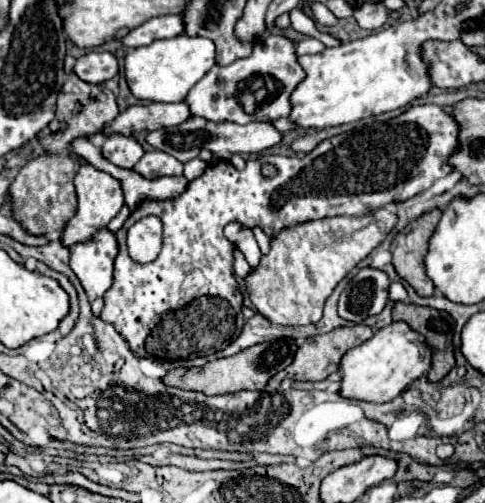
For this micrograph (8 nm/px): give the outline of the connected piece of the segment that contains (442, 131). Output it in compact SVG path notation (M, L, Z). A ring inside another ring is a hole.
M418 105L418 107L410 107L406 113L402 113L400 117L396 119L390 119L386 123L374 123L374 127L364 127L364 131L350 131L350 133L342 133L342 135L336 135L336 137L330 137L326 141L322 141L312 153L304 155L304 157L282 157L282 155L264 155L264 157L258 157L258 159L250 159L246 161L246 167L242 171L234 169L232 163L228 161L220 161L220 163L214 163L214 165L208 165L208 169L204 171L202 177L194 179L188 183L186 191L176 197L176 199L170 199L170 201L144 201L124 223L122 229L118 229L116 237L118 237L118 245L120 245L120 253L114 261L114 283L112 287L104 293L104 309L100 313L100 317L108 323L112 323L116 327L116 331L130 343L132 351L138 353L140 357L152 357L152 359L158 359L158 361L176 361L176 359L196 359L196 357L202 357L202 355L214 355L216 351L222 351L240 331L240 323L242 323L242 317L240 317L240 307L242 307L242 295L238 291L238 283L234 279L234 271L232 271L232 251L234 251L234 245L222 235L222 229L224 225L228 225L230 221L240 221L244 227L262 227L266 235L276 235L280 229L284 227L292 227L296 223L304 223L304 221L310 221L310 219L322 219L322 217L334 217L334 215L366 215L368 211L374 211L374 209L380 209L384 207L386 203L402 203L406 199L412 199L414 195L426 191L432 187L432 183L436 179L442 179L446 177L448 173L454 171L454 167L448 163L448 159L458 153L460 149L460 141L458 141L458 135L460 135L460 125L458 121L454 119L454 115L450 111L446 111L444 107L440 105ZM264 163L272 163L276 167L276 175L274 177L264 177L262 175L262 165ZM146 215L156 215L162 225L164 225L164 241L162 241L162 251L160 251L160 257L156 257L156 261L152 263L136 263L130 255L128 255L128 247L126 247L126 233L128 233L128 227L132 227L136 221L140 221L142 217Z

